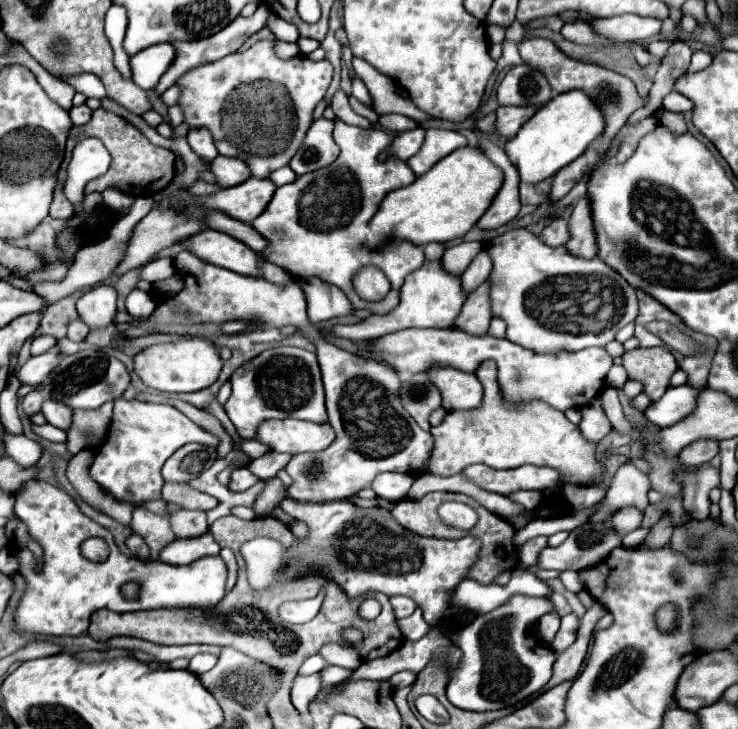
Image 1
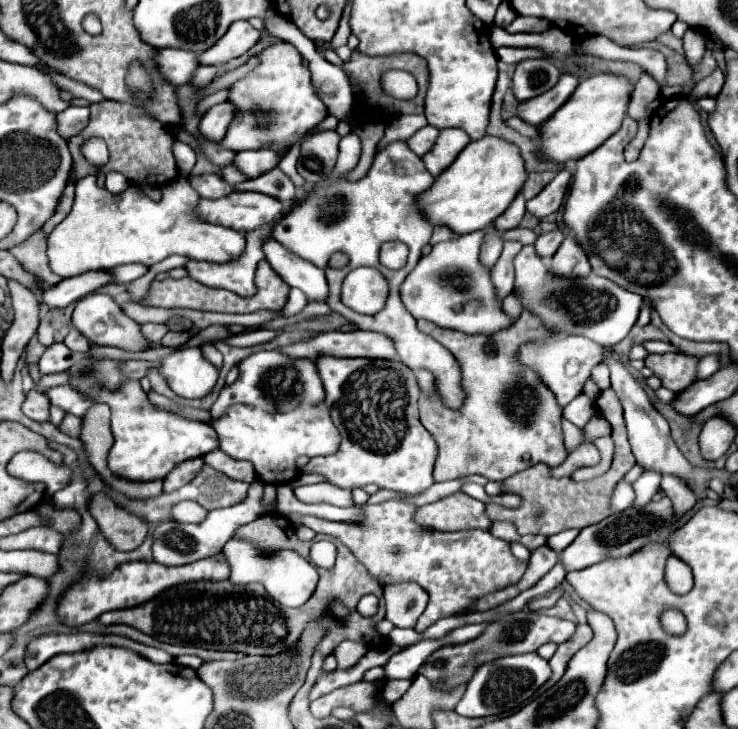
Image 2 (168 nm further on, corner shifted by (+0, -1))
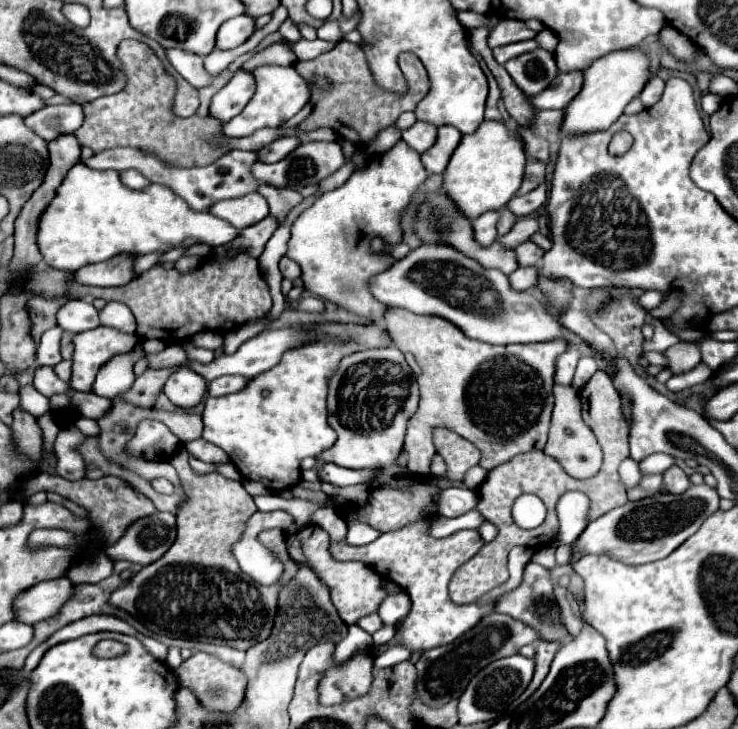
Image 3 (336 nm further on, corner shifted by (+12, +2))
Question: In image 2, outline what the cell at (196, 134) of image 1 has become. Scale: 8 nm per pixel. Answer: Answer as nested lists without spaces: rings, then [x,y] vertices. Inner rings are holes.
[[[220,103],[214,105],[206,111],[206,115],[202,117],[200,125],[198,125],[198,133],[202,139],[210,141],[210,143],[220,143],[222,137],[226,135],[226,129],[232,121],[234,115],[234,107],[230,103]]]

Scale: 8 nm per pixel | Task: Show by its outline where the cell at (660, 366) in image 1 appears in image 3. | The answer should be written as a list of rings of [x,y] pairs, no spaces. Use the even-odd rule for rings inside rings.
[[[678,342],[676,346],[672,346],[670,350],[664,352],[670,360],[668,368],[674,372],[674,374],[684,374],[688,370],[692,370],[702,358],[700,358],[700,348],[698,344],[692,344],[692,342]]]

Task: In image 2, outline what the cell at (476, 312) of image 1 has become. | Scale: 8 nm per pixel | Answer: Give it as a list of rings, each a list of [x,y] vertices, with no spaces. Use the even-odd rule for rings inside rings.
[[[506,241],[504,243],[504,251],[502,251],[498,263],[490,269],[490,279],[492,279],[494,287],[496,287],[498,301],[502,301],[506,295],[512,293],[512,287],[514,287],[514,267],[512,267],[512,261],[518,255],[520,249],[522,249],[522,243]]]

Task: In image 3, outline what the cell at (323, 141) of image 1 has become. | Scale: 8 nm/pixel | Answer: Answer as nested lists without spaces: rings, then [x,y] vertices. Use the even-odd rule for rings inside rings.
[[[304,142],[304,144],[300,144],[300,148],[296,148],[294,152],[290,152],[284,160],[276,162],[276,164],[262,164],[262,162],[254,164],[252,174],[262,184],[270,184],[270,186],[276,186],[276,188],[298,190],[298,188],[308,186],[308,184],[318,184],[326,176],[334,174],[344,162],[346,162],[346,156],[344,156],[338,142]]]

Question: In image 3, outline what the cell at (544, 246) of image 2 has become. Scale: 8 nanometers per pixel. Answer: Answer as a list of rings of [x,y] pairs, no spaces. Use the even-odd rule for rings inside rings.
[[[524,242],[516,248],[516,260],[520,266],[540,266],[544,250],[534,242]]]

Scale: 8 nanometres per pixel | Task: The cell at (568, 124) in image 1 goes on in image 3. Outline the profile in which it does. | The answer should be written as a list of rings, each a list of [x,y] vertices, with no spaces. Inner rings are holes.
[[[640,48],[630,50],[614,50],[606,56],[598,58],[584,70],[584,88],[580,90],[580,96],[572,100],[572,104],[566,106],[566,116],[562,130],[566,134],[580,134],[580,132],[594,132],[594,130],[606,130],[610,124],[620,118],[624,108],[632,98],[636,98],[646,82],[650,80],[650,60],[646,52]]]

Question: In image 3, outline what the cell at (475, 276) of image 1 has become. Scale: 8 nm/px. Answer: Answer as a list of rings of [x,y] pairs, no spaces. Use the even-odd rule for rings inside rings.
[[[492,210],[492,212],[484,212],[482,216],[478,216],[474,220],[474,236],[480,244],[488,246],[496,240],[496,222],[500,218],[500,212],[498,210]]]

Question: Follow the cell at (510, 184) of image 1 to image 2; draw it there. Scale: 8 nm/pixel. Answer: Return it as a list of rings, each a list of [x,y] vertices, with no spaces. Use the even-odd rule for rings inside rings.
[[[522,193],[516,195],[516,199],[510,203],[510,207],[500,215],[500,219],[496,219],[492,223],[492,227],[496,227],[498,231],[508,231],[508,229],[514,229],[518,227],[518,223],[522,221],[526,213],[526,199]]]

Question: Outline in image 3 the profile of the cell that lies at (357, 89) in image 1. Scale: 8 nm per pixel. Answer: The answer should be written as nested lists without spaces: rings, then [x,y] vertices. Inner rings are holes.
[[[289,18],[280,26],[279,32],[290,42],[297,42],[301,39],[297,26]]]

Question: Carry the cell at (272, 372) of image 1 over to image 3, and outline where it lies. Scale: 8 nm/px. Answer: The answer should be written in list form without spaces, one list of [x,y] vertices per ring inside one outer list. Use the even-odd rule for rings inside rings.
[[[220,376],[216,380],[212,380],[208,384],[208,394],[210,396],[224,396],[224,394],[232,394],[236,390],[242,390],[246,386],[246,378],[244,376]]]

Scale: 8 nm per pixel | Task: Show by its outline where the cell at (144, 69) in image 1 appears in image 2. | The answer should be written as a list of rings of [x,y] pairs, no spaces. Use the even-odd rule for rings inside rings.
[[[172,47],[158,49],[154,55],[154,61],[156,61],[156,67],[158,67],[162,79],[172,85],[188,83],[192,71],[198,67],[194,51],[172,49]]]

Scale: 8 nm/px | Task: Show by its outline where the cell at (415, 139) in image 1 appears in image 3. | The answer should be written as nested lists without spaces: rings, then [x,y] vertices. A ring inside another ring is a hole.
[[[416,122],[414,126],[410,126],[408,130],[402,132],[402,140],[408,142],[416,152],[424,154],[434,142],[436,142],[436,134],[438,128],[434,124],[428,122]]]

